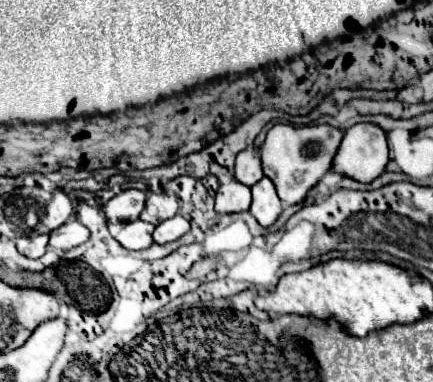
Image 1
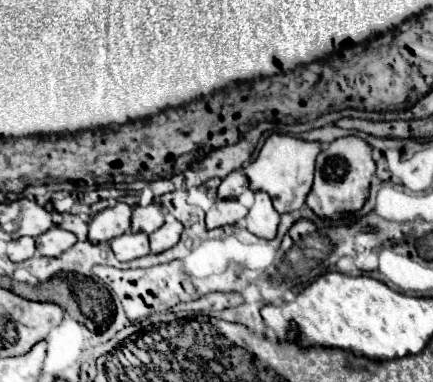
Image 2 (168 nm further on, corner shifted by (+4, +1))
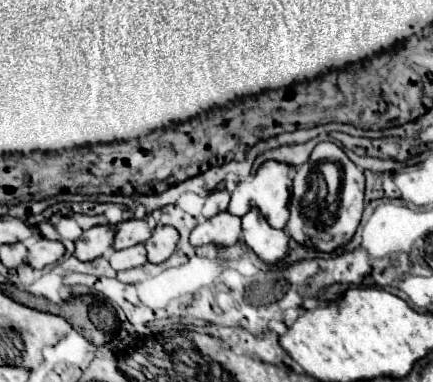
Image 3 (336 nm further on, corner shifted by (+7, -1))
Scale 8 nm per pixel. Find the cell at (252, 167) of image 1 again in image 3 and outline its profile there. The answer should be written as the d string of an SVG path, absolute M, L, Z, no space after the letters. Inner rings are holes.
M225 190L223 192L211 192L205 200L205 206L203 206L201 214L205 218L213 218L215 214L227 210L227 204L229 204L229 192L225 192Z

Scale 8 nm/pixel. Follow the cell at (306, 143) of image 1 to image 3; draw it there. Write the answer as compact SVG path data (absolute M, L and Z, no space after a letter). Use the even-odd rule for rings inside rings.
M265 162L253 180L243 180L237 184L237 188L231 194L231 202L227 212L233 216L245 216L251 208L257 208L261 216L273 226L273 228L283 228L289 220L289 196L291 196L291 178L289 178L289 166L281 162Z

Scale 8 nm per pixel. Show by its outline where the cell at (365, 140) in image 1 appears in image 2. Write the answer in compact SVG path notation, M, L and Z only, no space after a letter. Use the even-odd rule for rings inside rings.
M344 136L330 144L324 144L316 160L314 186L308 194L306 204L322 218L340 218L342 214L360 210L364 200L368 198L372 174L376 172L376 162L372 152L374 148L358 136ZM336 168L342 168L342 176L336 174Z

